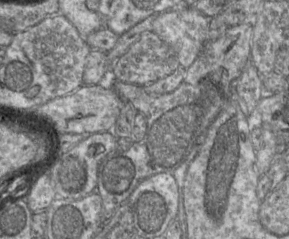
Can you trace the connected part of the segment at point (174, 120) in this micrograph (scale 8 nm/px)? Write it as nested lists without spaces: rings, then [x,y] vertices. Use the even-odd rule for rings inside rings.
[[[243,23],[228,27],[226,32],[213,41],[207,41],[196,60],[186,69],[184,79],[176,90],[161,95],[148,94],[143,87],[124,82],[115,82],[114,89],[124,102],[129,102],[146,117],[147,129],[144,138],[132,143],[124,151],[109,154],[99,165],[96,192],[102,199],[103,220],[106,222],[144,179],[159,173],[172,174],[185,161],[192,161],[207,137],[208,130],[231,97],[231,83],[240,76],[250,61],[253,25]]]

